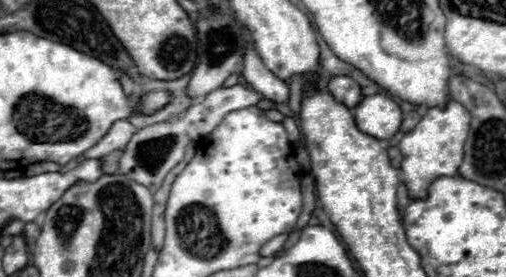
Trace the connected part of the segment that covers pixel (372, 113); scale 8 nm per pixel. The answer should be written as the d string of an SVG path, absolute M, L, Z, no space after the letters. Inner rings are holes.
M371 95L363 97L363 101L353 109L357 127L375 137L375 139L391 139L401 127L401 109L387 95Z

